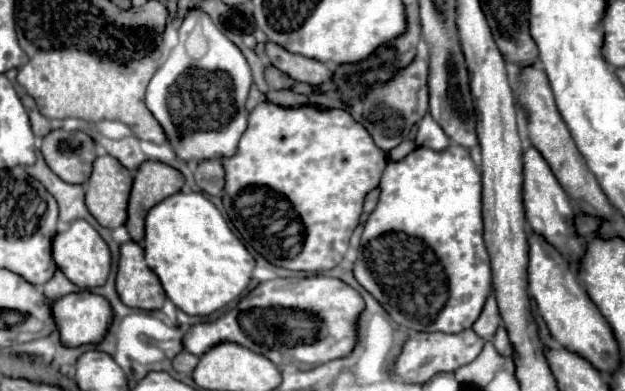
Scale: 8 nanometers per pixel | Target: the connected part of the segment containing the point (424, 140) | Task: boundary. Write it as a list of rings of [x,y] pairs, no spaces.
[[[427,112],[423,116],[423,120],[419,122],[419,132],[417,132],[417,138],[415,138],[417,146],[425,146],[425,148],[431,148],[431,150],[445,150],[449,146],[449,136],[441,130],[441,126],[433,120],[433,116]]]

